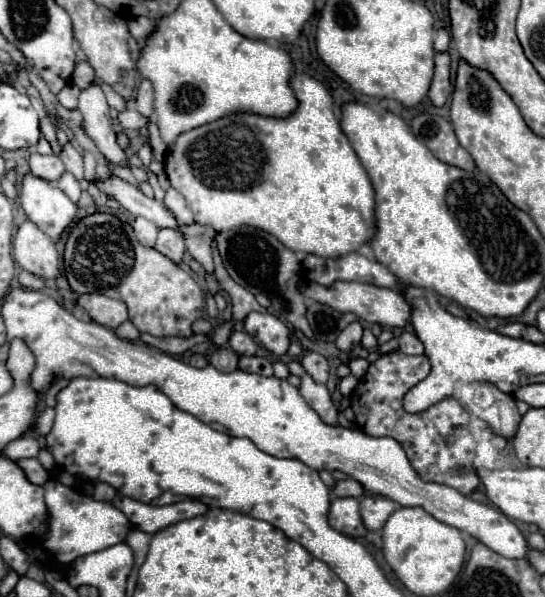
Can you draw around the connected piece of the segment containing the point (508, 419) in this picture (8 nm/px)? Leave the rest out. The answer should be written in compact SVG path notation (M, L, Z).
M487 382L459 384L453 398L457 398L473 416L489 422L495 434L505 438L515 434L521 414L517 412L513 396L503 394L497 386Z

